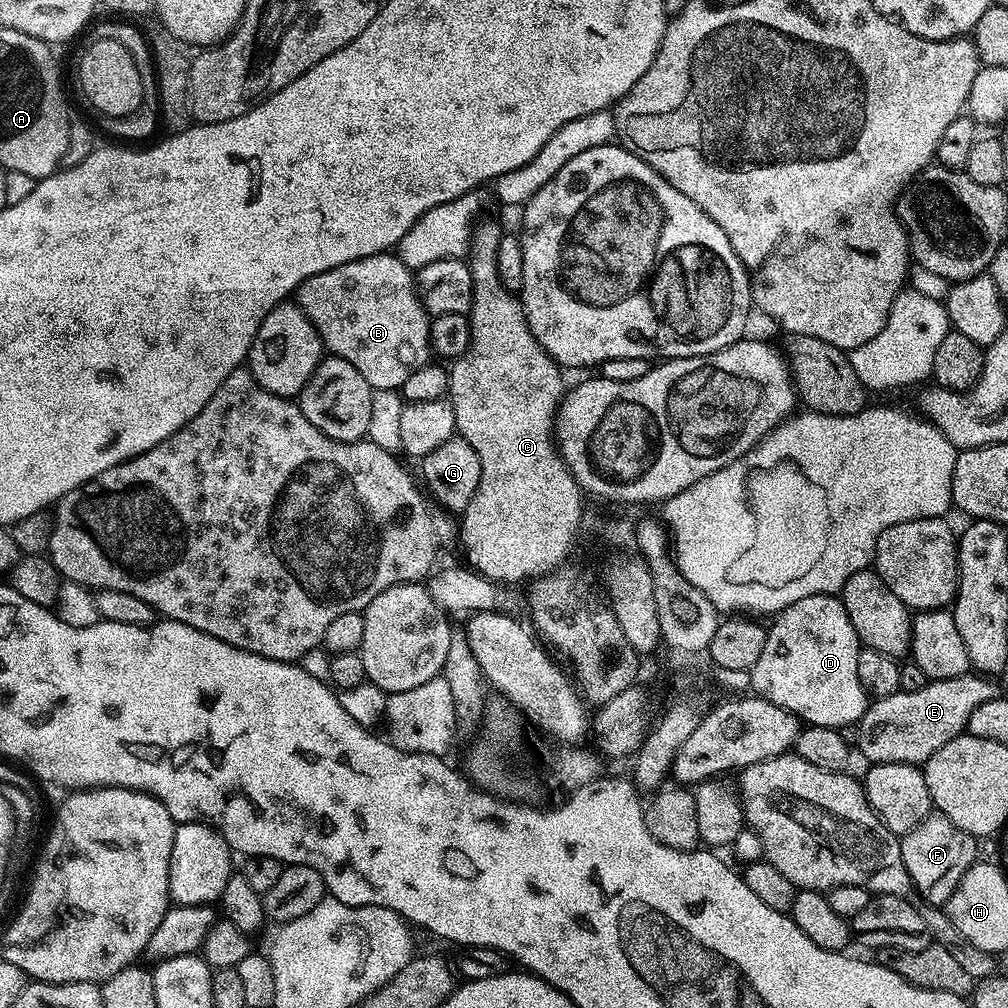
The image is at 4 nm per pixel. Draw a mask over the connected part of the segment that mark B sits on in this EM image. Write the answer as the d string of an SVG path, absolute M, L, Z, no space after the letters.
M379 252L370 258L358 258L342 266L334 266L334 270L324 270L300 284L294 300L318 330L325 349L331 355L350 362L374 390L399 390L410 374L429 363L428 354L432 347L430 313L424 308L413 269L403 264L399 255Z

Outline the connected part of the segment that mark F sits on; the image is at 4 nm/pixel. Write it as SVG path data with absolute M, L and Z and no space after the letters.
M930 814L921 824L914 826L914 830L903 833L900 836L902 862L906 866L906 874L910 874L912 879L915 895L917 897L920 895L925 900L923 903L928 906L947 905L954 890L958 890L958 882L962 882L966 870L970 870L970 866L977 863L976 844L978 844L977 837L966 834L966 830L958 830L958 826L950 822L950 818L939 814Z

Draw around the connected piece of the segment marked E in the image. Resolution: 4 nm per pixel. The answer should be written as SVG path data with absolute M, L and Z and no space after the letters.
M969 674L933 680L922 690L899 691L873 699L858 722L858 749L869 765L886 762L923 765L934 750L942 750L946 742L965 735L970 714L974 714L977 706L1001 696L1002 688L992 680L995 679L984 674Z

